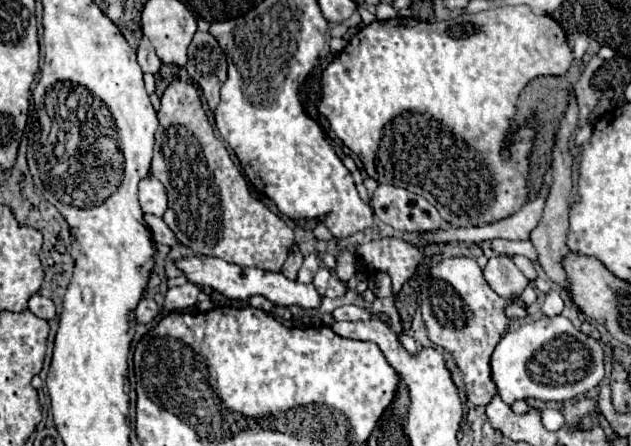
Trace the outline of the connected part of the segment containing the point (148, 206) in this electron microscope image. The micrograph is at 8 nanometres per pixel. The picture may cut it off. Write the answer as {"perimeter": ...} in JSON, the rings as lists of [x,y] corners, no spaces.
{"perimeter":[[[145,177],[139,183],[139,203],[143,213],[151,213],[161,217],[167,209],[167,195],[163,191],[163,185],[155,177]]]}

